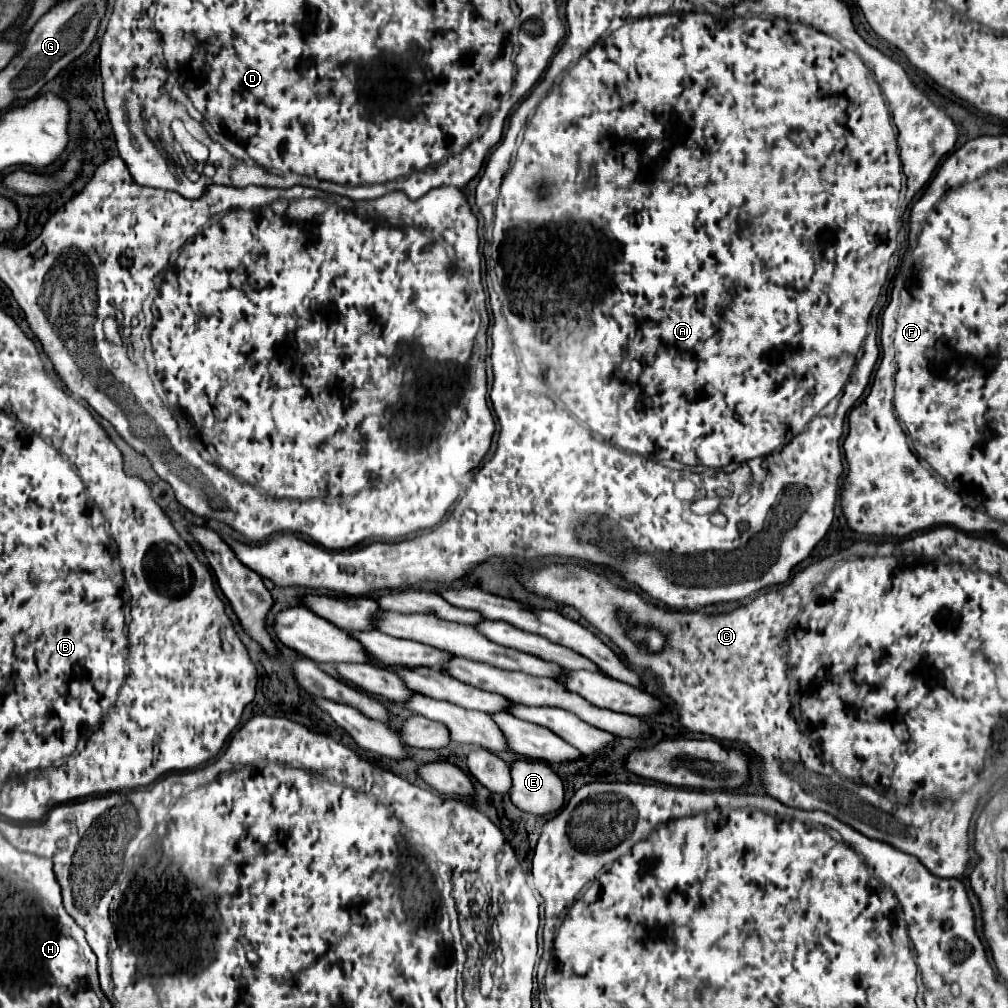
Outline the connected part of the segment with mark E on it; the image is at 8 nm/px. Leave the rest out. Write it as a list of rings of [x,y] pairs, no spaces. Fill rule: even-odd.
[[[515,760],[511,766],[511,802],[535,816],[557,812],[563,806],[561,778],[545,762]]]

